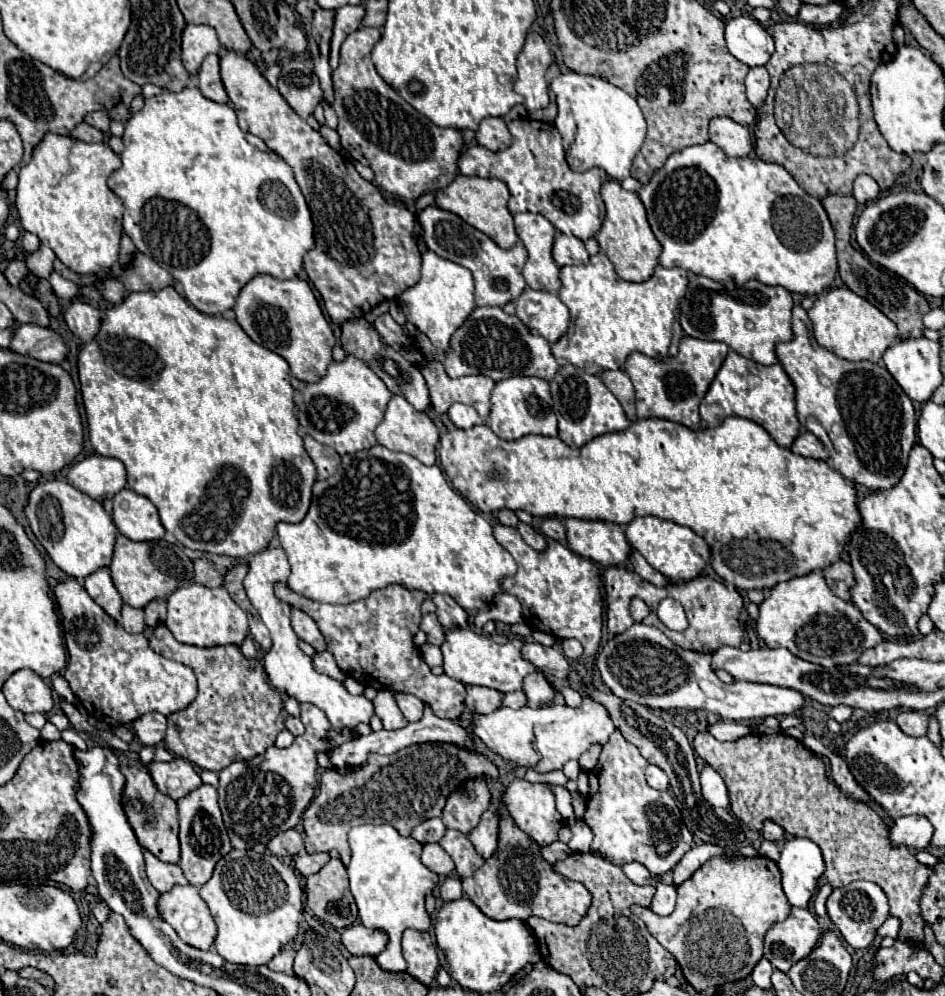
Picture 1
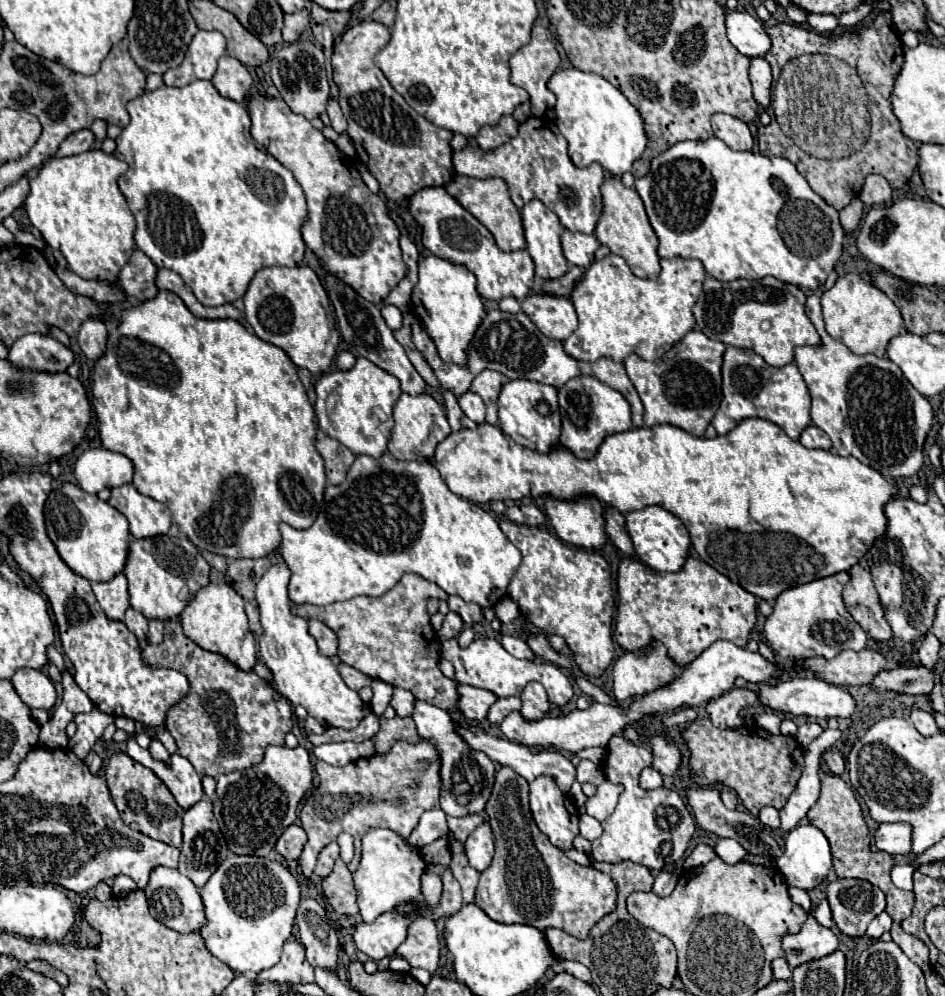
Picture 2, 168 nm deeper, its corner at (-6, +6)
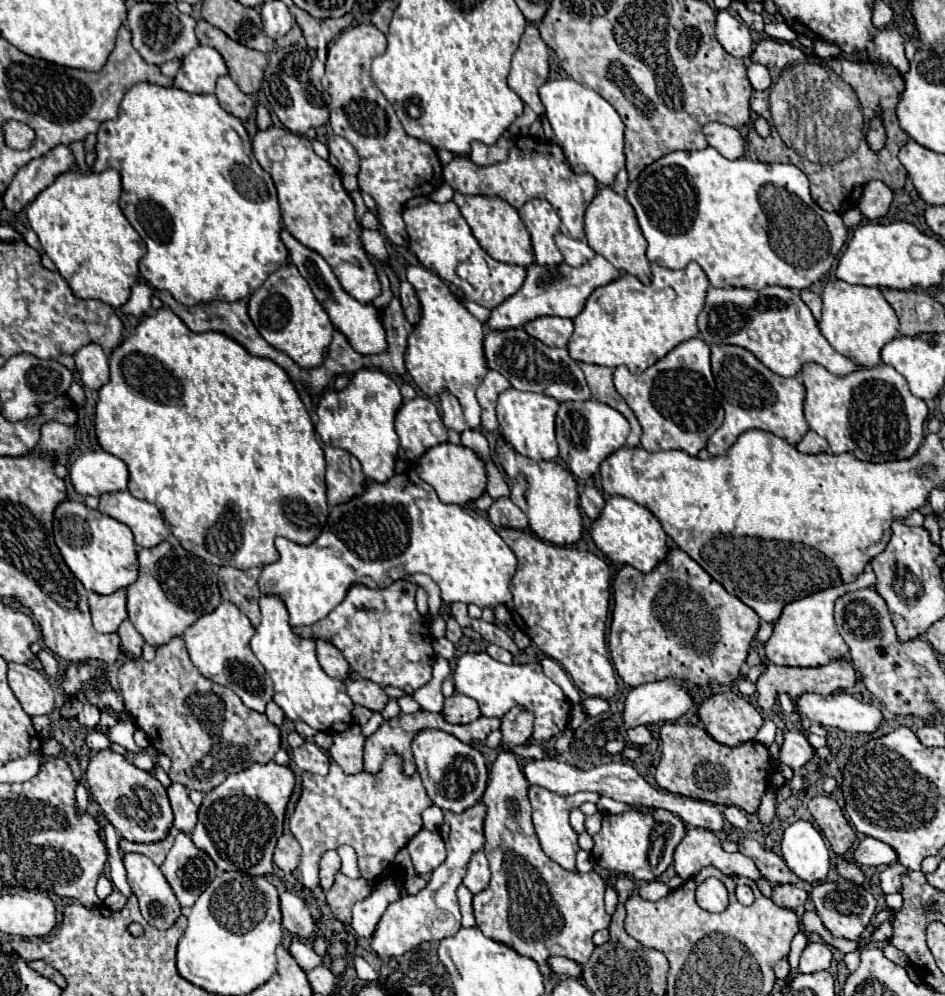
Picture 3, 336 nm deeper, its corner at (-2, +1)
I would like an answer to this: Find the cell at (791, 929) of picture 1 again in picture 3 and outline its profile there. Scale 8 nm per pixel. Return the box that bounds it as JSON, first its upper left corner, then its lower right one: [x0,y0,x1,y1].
[797,943,833,973]

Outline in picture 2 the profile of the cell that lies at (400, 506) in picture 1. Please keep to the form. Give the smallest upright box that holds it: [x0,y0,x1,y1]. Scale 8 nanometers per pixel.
[279,452,521,606]

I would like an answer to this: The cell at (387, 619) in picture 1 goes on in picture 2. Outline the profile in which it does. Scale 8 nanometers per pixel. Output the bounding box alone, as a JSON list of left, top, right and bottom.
[293,574,457,710]

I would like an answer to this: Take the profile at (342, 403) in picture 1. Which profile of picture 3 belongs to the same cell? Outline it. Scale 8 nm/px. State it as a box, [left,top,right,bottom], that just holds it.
[315,369,403,483]

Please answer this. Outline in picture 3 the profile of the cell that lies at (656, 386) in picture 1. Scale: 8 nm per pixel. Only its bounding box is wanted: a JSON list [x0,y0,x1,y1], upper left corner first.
[615,337,723,455]

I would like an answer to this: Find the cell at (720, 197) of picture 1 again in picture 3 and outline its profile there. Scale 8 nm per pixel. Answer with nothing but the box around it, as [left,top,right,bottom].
[627,147,847,289]

